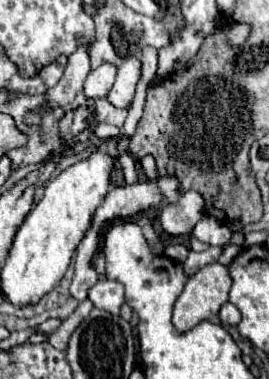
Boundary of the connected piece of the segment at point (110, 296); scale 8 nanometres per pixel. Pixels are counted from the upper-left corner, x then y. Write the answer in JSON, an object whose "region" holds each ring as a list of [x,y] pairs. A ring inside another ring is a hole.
{"region":[[[109,279],[97,281],[89,289],[87,299],[93,303],[93,307],[103,309],[103,311],[109,311],[113,315],[119,315],[119,309],[125,303],[123,285],[121,283],[115,283],[115,281],[109,281]]]}

